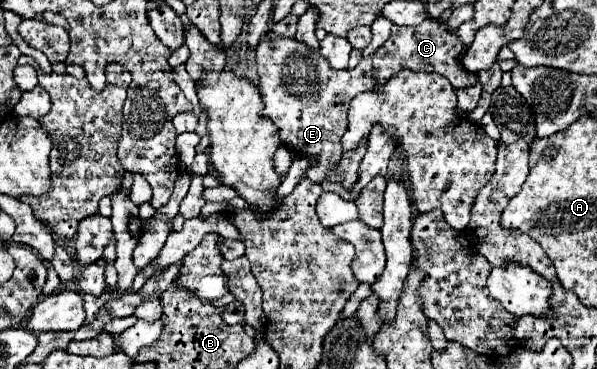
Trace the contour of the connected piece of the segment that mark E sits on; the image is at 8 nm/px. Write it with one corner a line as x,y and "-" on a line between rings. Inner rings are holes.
266,33
258,47
256,47
256,67
260,75
260,95
264,101
264,111
262,115
270,117
274,125
278,127
282,145
288,147
288,151
294,157
306,157
310,161
306,177
314,183
322,183
326,179
326,173
340,161
342,155
342,145
340,139
346,131
348,123
348,103
364,91
372,91
376,87
376,77
374,77
374,67
372,67
374,53
368,57
362,57
358,67
354,69
334,69
330,63
320,55
318,49
308,47
306,43
292,39
292,37
272,37
272,33

